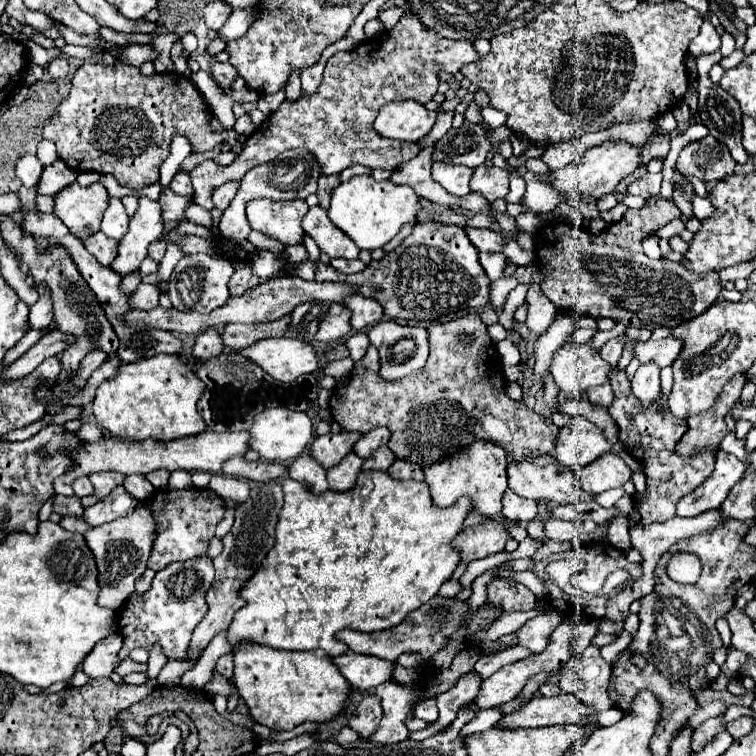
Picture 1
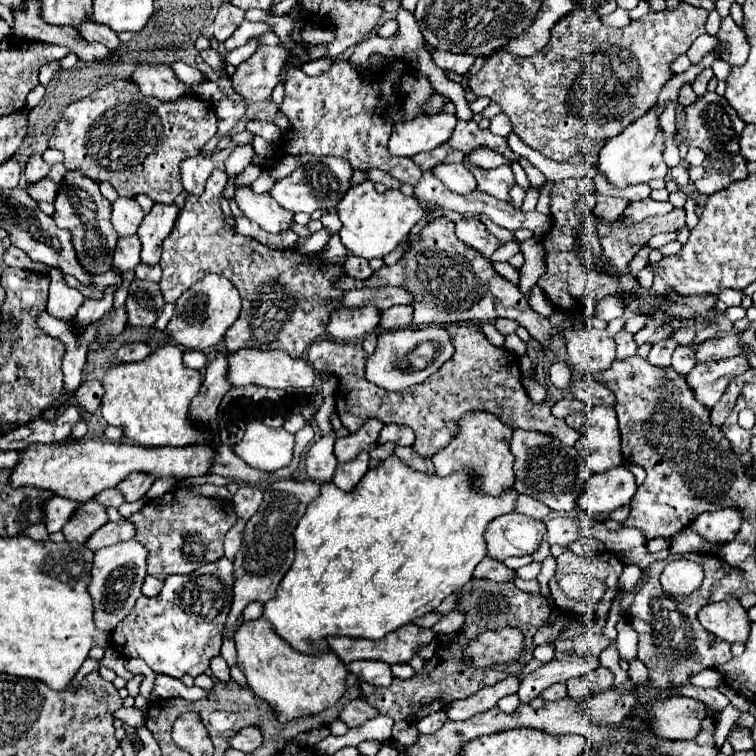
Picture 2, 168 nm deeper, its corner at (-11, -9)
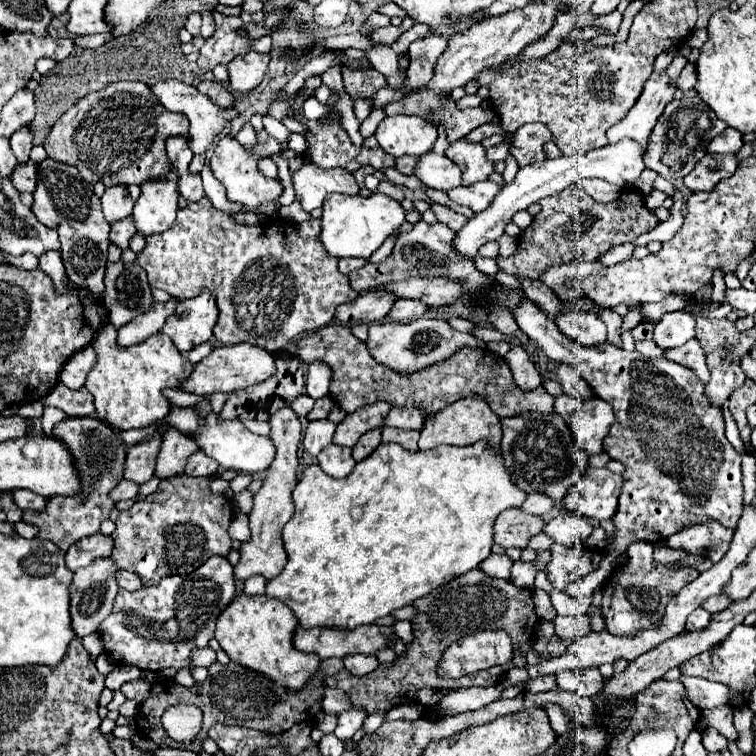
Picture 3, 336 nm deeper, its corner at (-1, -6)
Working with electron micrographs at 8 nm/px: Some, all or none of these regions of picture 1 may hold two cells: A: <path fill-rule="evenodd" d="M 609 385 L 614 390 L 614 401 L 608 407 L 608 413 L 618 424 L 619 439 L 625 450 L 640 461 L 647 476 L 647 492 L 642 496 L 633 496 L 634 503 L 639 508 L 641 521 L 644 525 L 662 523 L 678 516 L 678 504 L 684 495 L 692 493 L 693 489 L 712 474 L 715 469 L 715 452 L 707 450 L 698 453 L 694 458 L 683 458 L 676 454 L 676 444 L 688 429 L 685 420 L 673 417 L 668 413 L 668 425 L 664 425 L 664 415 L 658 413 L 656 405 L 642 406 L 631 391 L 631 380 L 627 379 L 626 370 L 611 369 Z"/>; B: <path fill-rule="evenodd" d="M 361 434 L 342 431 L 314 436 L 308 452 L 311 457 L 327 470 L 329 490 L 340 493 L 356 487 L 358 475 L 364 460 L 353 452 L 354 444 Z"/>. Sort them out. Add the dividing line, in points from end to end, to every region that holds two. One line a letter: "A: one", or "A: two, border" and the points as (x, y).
A: one
B: two, border (352, 452), (348, 452), (327, 470)

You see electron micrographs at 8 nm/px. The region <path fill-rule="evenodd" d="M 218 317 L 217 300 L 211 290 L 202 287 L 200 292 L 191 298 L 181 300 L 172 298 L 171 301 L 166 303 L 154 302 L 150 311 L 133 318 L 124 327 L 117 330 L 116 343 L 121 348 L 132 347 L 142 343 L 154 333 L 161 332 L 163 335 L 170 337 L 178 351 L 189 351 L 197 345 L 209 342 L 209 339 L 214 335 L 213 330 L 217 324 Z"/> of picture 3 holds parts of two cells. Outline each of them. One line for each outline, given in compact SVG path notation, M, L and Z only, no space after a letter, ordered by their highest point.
M202 287L196 296L178 300L173 314L160 329L180 352L209 342L219 317L217 300L211 290Z
M172 298L166 303L154 302L150 311L133 318L132 321L117 330L117 346L121 348L132 347L142 343L154 333L160 332L169 315L174 313L177 304L177 298Z

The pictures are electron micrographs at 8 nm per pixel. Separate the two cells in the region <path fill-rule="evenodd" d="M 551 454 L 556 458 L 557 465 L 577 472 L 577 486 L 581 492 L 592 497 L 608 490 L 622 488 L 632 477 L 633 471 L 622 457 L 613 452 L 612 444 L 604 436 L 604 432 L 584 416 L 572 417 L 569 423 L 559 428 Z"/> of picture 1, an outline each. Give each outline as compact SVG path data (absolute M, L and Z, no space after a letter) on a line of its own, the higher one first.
M575 416L559 428L551 454L557 465L577 472L607 452L613 452L613 447L604 432L586 417Z
M616 452L604 453L577 471L577 486L592 497L599 493L622 488L632 477L633 471Z

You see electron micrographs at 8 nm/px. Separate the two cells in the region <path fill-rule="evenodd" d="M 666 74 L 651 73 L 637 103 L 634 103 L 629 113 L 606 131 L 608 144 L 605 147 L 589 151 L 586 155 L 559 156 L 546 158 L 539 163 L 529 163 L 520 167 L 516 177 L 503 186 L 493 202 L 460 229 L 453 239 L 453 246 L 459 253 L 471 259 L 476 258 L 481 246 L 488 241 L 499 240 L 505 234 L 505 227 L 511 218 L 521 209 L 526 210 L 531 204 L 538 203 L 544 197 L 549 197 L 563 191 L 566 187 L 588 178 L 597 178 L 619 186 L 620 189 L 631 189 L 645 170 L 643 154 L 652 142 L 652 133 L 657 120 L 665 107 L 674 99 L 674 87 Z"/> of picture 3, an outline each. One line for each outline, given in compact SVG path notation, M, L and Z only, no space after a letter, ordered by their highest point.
M651 73L637 103L629 113L606 131L608 144L619 143L623 139L631 139L638 143L642 150L647 150L652 142L652 133L657 120L665 107L674 99L674 87L666 74Z
M623 139L619 143L607 144L605 147L589 151L586 155L559 156L546 158L539 163L529 163L520 167L516 177L503 186L493 202L460 229L453 239L453 246L459 253L471 259L476 258L481 246L488 241L499 240L505 234L505 227L511 218L521 209L526 210L531 204L538 203L544 197L549 197L563 191L566 187L588 178L597 178L619 186L620 189L631 189L645 170L644 150L637 142Z

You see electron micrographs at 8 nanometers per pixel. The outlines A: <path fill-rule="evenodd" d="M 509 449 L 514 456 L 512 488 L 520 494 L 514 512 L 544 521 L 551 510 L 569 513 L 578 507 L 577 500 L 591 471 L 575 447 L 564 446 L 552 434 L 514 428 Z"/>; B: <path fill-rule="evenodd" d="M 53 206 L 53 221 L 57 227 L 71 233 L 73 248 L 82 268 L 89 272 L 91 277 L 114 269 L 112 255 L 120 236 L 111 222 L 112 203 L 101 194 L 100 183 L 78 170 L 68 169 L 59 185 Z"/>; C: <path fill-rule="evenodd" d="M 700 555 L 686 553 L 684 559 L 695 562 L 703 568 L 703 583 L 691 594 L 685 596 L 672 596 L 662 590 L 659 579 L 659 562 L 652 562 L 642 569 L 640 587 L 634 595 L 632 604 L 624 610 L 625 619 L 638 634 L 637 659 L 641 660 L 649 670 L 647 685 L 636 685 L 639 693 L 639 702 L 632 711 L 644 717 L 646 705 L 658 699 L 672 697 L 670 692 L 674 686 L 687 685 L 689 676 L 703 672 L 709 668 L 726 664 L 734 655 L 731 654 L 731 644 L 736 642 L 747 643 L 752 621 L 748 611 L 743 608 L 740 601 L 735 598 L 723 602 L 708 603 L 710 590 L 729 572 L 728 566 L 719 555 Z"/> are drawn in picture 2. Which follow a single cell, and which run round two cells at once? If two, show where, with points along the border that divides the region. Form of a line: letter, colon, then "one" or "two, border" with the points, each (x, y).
A: two, border (520, 495), (526, 494), (539, 499), (551, 509)
B: one
C: two, border (707, 602), (697, 611), (698, 621), (708, 631), (731, 643)

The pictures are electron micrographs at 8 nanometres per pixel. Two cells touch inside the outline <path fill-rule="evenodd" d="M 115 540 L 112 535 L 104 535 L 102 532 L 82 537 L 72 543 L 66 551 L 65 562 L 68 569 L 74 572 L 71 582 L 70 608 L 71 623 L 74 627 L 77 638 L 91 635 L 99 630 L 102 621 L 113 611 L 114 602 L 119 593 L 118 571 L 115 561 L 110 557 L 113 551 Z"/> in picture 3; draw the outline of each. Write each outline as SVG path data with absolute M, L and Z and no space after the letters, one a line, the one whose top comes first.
M102 532L82 537L72 543L66 551L65 562L68 569L75 572L80 567L86 567L98 558L110 557L115 540L112 535L104 535Z
M111 557L98 558L86 567L80 567L74 572L71 582L70 608L71 623L74 627L77 638L91 635L99 630L102 621L113 611L114 602L119 593L120 584L118 583L118 571L115 561Z

